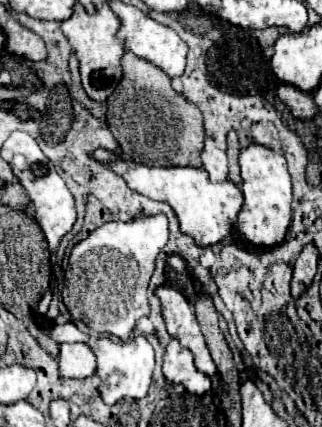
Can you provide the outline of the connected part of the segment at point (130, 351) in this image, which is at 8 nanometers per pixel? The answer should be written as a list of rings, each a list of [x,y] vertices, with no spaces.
[[[64,322],[64,324],[56,324],[50,330],[52,340],[56,340],[58,344],[62,342],[84,342],[92,348],[94,356],[96,356],[96,374],[100,378],[100,396],[106,404],[116,404],[122,398],[134,398],[140,400],[146,396],[148,386],[152,382],[152,372],[154,372],[154,350],[150,346],[150,342],[144,336],[136,336],[130,338],[126,342],[102,336],[102,338],[92,338],[84,332],[80,332],[72,322]]]

